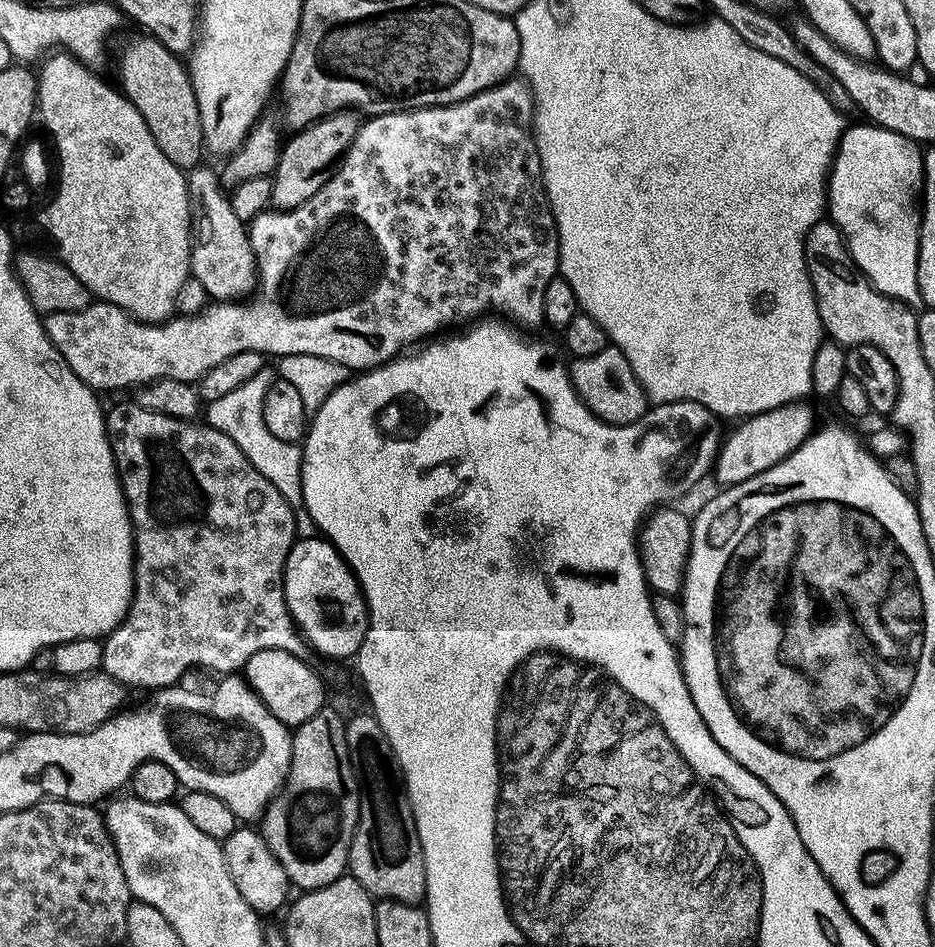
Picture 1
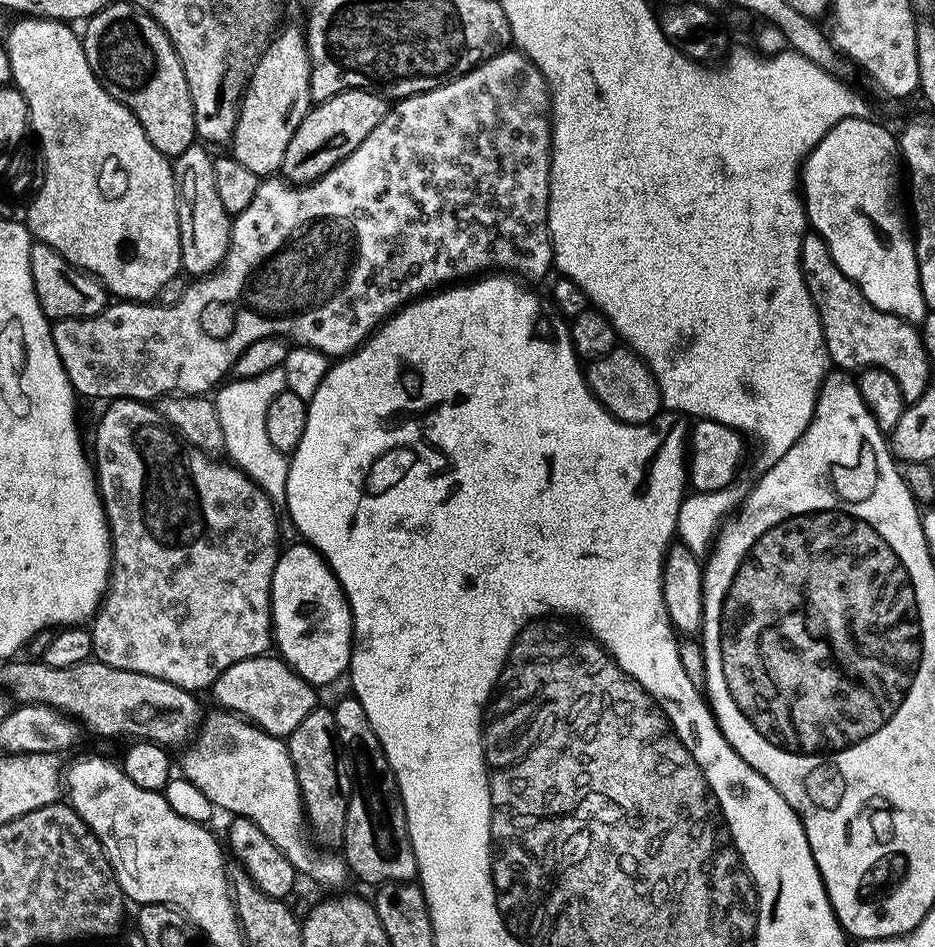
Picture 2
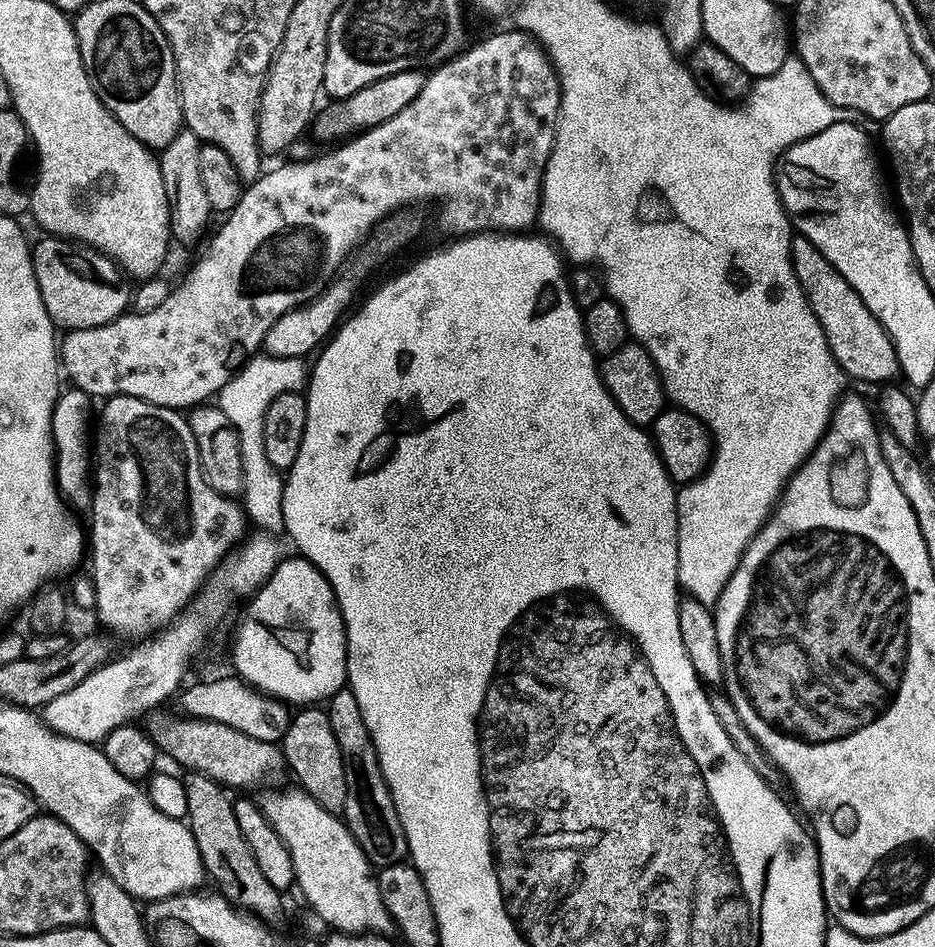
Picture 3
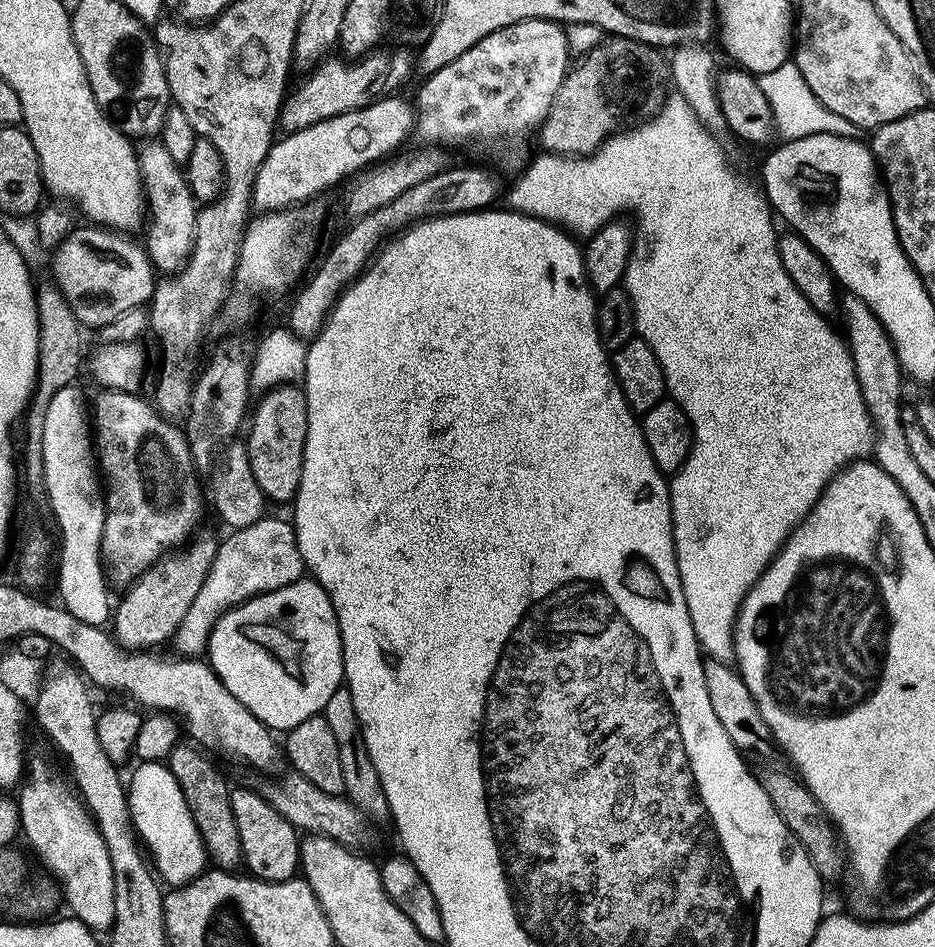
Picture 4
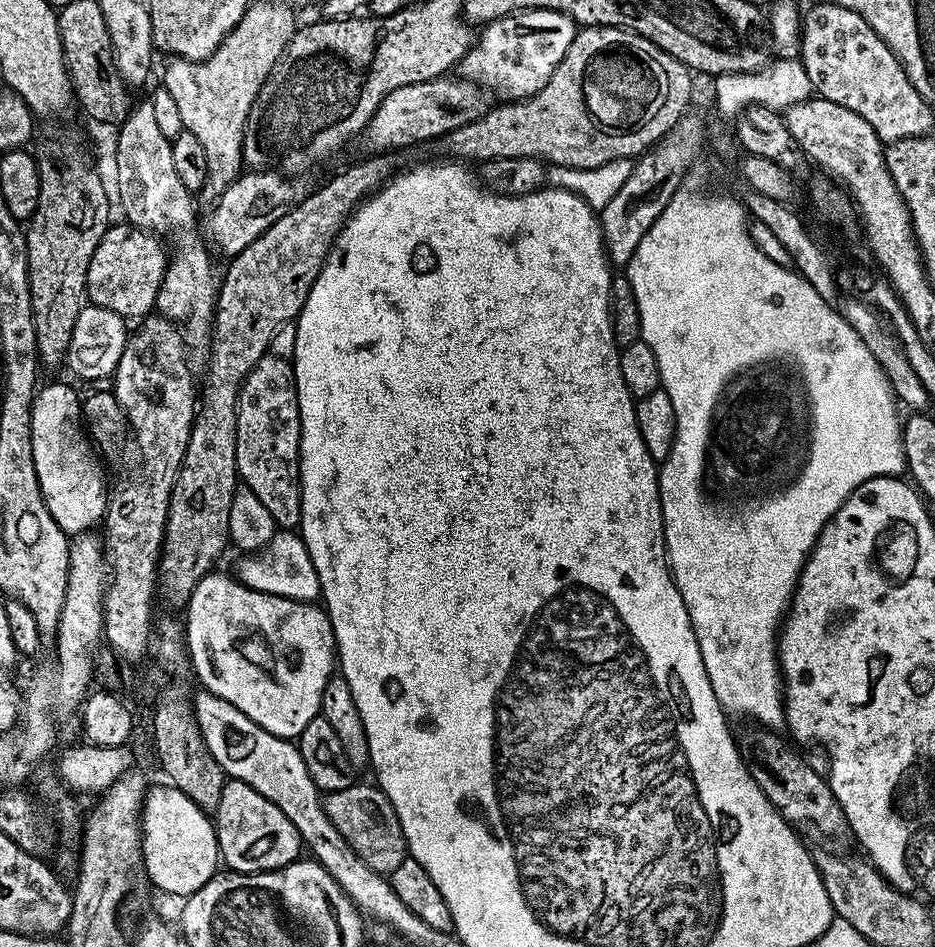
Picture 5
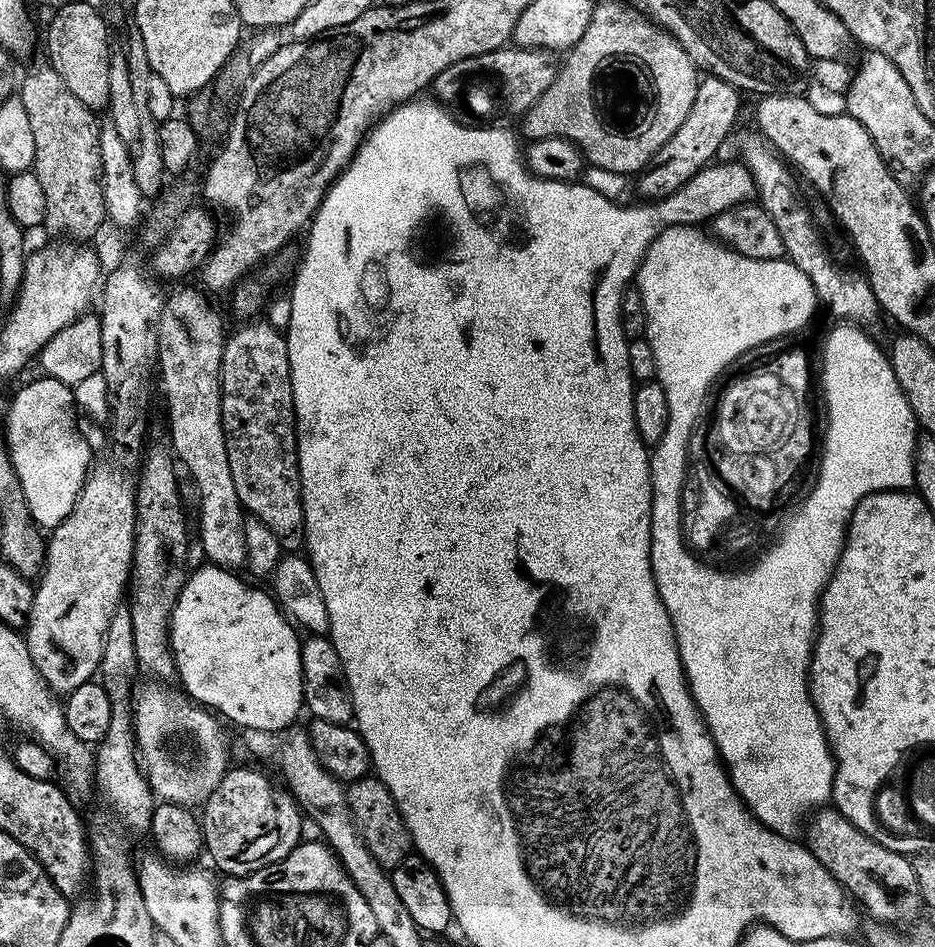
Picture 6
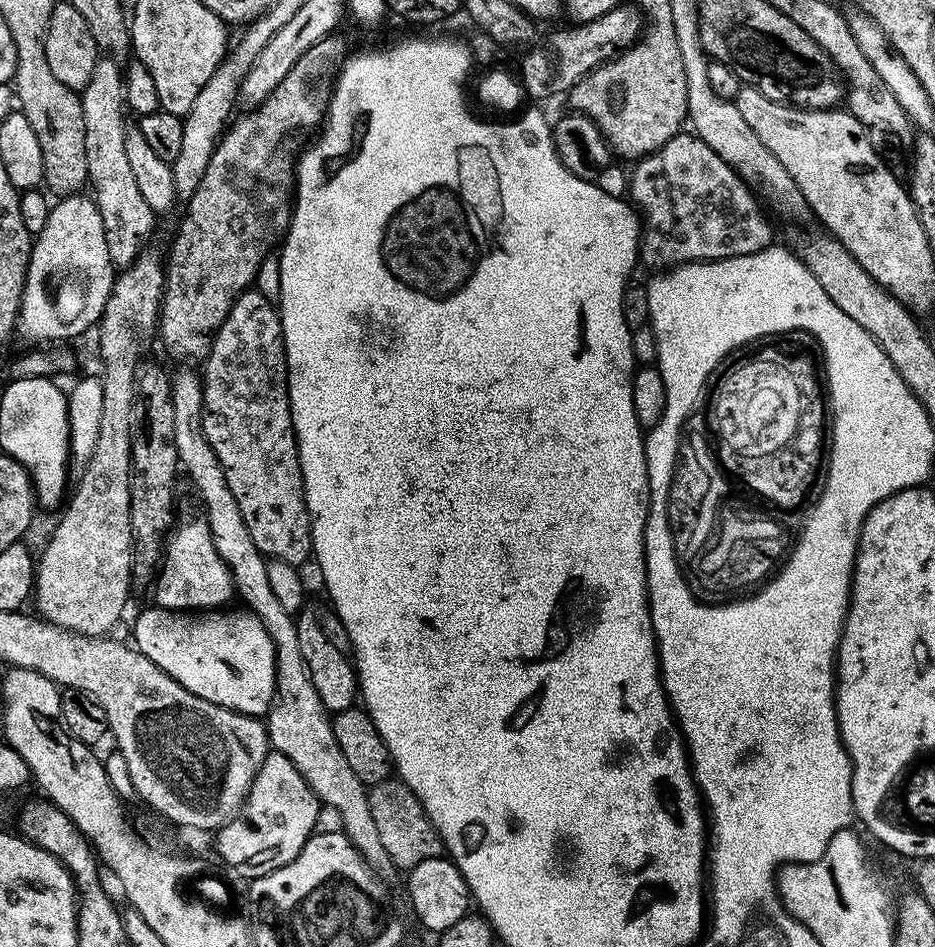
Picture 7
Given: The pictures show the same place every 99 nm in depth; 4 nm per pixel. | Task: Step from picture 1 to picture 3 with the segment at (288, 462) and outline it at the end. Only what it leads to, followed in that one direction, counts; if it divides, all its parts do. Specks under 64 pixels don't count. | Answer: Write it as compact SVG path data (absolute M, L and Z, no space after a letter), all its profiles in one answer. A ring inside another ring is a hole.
M256 354L245 363L233 375L230 382L226 382L224 389L218 393L218 407L226 418L230 418L232 428L238 434L240 443L240 453L242 454L242 474L244 475L244 490L242 493L242 507L247 519L256 523L257 529L269 534L280 534L284 532L284 515L282 514L282 494L284 493L285 477L266 458L266 446L264 445L264 419L268 413L268 408L282 394L287 392L300 392L306 384L306 370L304 372L305 361L301 358L278 358L267 354Z

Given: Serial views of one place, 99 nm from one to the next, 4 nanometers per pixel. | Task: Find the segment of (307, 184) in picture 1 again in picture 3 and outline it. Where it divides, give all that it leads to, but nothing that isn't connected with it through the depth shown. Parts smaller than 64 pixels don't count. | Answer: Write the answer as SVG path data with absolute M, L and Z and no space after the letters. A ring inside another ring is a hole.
M411 68L398 74L390 74L390 78L382 78L378 82L350 94L345 100L332 100L329 108L321 107L319 109L310 128L311 135L316 135L320 140L340 142L353 134L359 134L394 118L394 114L406 110L406 106L410 106L410 102L414 102L414 98L418 98L426 79L425 73L422 73L423 71Z

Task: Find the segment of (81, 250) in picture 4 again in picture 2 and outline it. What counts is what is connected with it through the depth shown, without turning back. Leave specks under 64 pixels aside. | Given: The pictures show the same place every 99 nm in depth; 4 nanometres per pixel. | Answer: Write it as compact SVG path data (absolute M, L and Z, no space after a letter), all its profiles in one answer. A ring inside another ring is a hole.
M33 243L30 250L30 274L38 302L49 321L96 316L110 303L108 289L91 272L75 268L73 264L66 262L66 258L62 258L62 254L45 244Z

